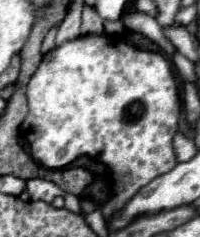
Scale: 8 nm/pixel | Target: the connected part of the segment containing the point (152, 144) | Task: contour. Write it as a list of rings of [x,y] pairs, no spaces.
[[[77,37],[65,41],[43,57],[27,85],[27,99],[29,113],[21,131],[37,163],[45,167],[65,167],[77,157],[89,155],[111,169],[115,187],[113,197],[101,207],[105,219],[123,207],[143,185],[177,165],[171,139],[177,133],[181,99],[171,63],[161,53],[135,49],[115,37]]]

